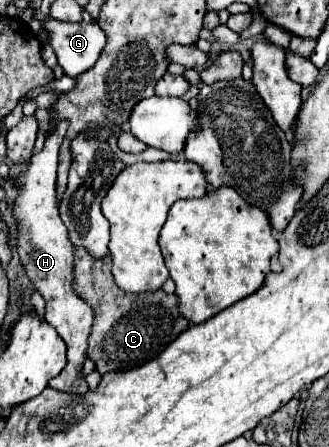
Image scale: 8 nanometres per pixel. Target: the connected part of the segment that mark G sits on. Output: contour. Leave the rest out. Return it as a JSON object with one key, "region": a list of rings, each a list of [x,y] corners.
{"region":[[[48,19],[44,27],[48,29],[48,43],[68,77],[78,77],[88,71],[106,45],[106,35],[94,21],[62,23]]]}

